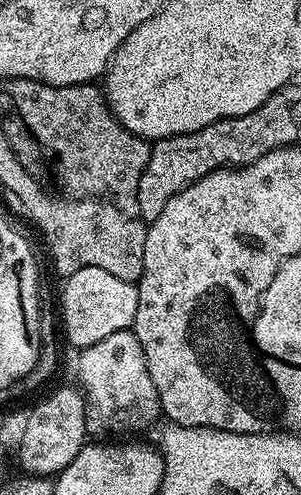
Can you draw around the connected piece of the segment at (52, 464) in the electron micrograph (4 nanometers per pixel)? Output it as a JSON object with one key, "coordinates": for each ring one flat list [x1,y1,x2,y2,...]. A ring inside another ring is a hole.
{"coordinates":[[74,385,63,386,60,390,52,392,48,398,43,398,31,410,31,415,26,416,24,428,27,429,26,442,22,442,17,457,19,462,28,470,31,476,57,476,81,452,81,448,88,441,87,433,87,400,83,396,82,389]]}

